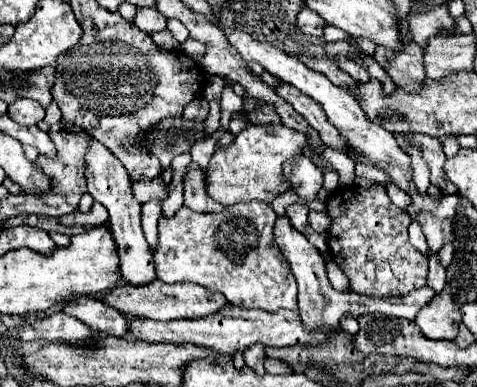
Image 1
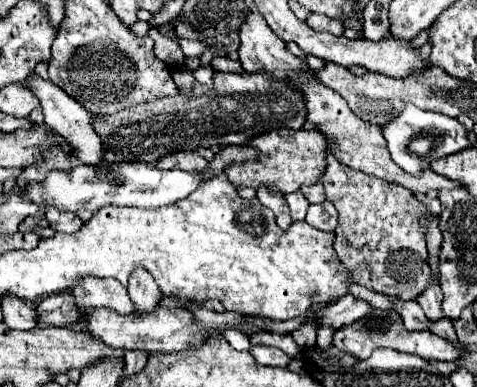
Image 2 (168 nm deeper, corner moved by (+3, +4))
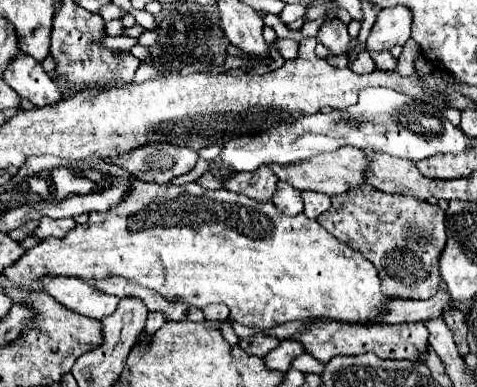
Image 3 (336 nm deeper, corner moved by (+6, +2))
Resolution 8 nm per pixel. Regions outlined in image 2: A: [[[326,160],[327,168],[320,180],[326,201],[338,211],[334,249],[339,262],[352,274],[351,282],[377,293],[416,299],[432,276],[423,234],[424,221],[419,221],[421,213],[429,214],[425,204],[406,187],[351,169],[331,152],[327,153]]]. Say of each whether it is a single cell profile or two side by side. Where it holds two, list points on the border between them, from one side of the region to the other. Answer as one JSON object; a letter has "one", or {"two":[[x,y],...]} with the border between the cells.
{"A":"one"}

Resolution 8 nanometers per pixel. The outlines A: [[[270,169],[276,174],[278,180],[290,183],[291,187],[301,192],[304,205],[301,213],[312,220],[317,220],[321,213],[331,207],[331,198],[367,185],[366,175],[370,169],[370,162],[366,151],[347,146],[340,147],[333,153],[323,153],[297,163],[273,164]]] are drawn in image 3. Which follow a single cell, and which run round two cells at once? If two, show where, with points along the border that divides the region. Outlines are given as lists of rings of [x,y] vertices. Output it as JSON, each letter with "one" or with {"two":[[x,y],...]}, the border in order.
{"A":{"two":[[301,192],[304,190],[321,192],[330,198]]}}

